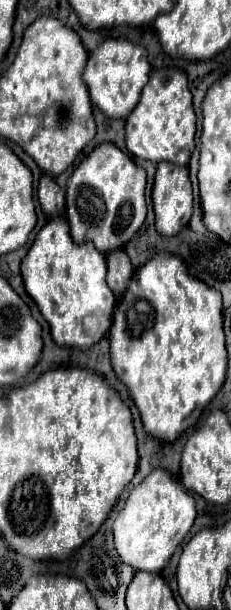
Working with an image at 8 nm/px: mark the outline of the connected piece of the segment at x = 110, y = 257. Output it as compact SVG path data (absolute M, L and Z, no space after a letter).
M113 250L113 254L107 254L107 284L117 296L125 292L131 274L133 266L125 250Z

